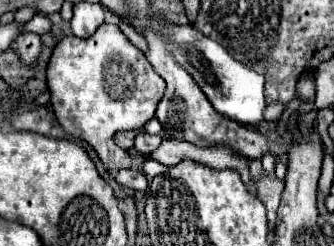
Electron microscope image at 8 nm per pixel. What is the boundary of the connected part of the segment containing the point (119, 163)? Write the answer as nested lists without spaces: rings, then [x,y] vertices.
[[[106,22],[90,38],[64,36],[56,44],[48,64],[50,104],[58,124],[74,138],[86,140],[110,172],[130,168],[130,156],[116,146],[114,134],[118,130],[144,128],[154,118],[164,88],[166,82],[154,72],[146,56],[118,26]]]

